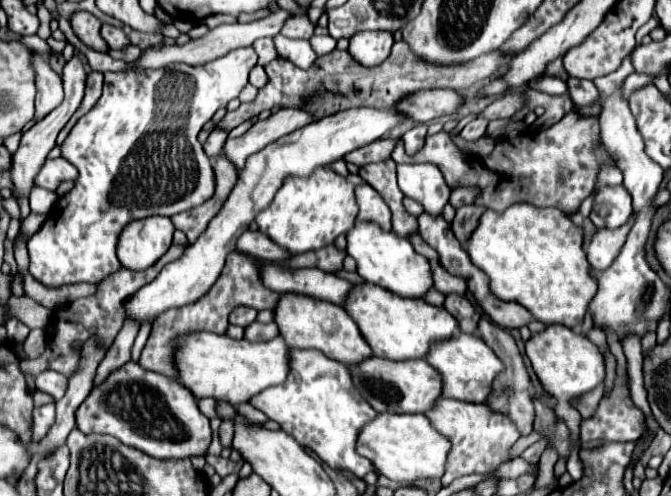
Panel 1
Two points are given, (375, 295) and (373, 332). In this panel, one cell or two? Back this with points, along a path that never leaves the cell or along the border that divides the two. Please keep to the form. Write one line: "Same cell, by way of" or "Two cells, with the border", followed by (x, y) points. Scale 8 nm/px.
Same cell, by way of (369, 313)

